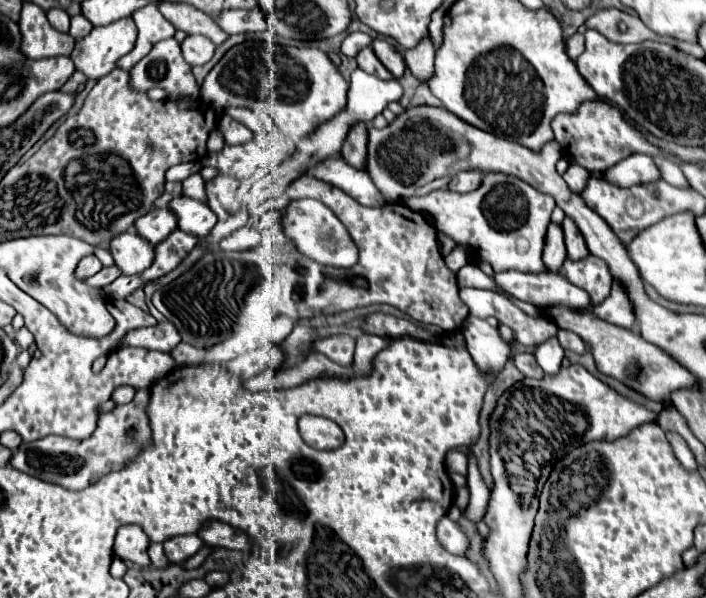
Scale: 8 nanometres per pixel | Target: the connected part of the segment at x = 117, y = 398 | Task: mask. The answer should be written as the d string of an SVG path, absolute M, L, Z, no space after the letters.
M120 386L118 390L114 390L114 394L110 396L110 400L114 400L116 404L128 404L134 398L134 388L132 386Z

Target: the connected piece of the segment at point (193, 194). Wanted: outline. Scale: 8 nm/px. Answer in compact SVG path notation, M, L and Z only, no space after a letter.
M196 172L192 176L188 176L184 182L182 182L182 188L184 188L184 194L190 196L190 198L198 198L198 200L206 200L206 192L204 192L204 180L202 176Z

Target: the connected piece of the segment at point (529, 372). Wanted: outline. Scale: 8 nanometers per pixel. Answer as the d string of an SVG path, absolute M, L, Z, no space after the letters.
M520 352L514 356L514 366L526 376L526 378L542 378L544 372L542 368L538 366L536 358L532 352Z

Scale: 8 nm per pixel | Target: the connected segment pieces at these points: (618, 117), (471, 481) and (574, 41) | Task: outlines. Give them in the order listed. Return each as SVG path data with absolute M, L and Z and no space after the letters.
M604 100L582 104L578 114L558 114L552 120L552 130L554 130L554 140L562 146L564 154L574 156L576 164L584 166L590 172L608 170L622 158L630 156L632 152L644 152L648 156L664 154L662 150L648 144L644 136L632 126L632 122L624 118L624 114L616 106Z
M470 454L470 464L468 464L467 485L470 491L470 500L464 515L468 520L477 523L482 520L486 512L490 493L472 454Z
M580 32L568 36L568 40L566 40L566 52L568 52L568 56L572 60L576 60L584 52L584 36Z

